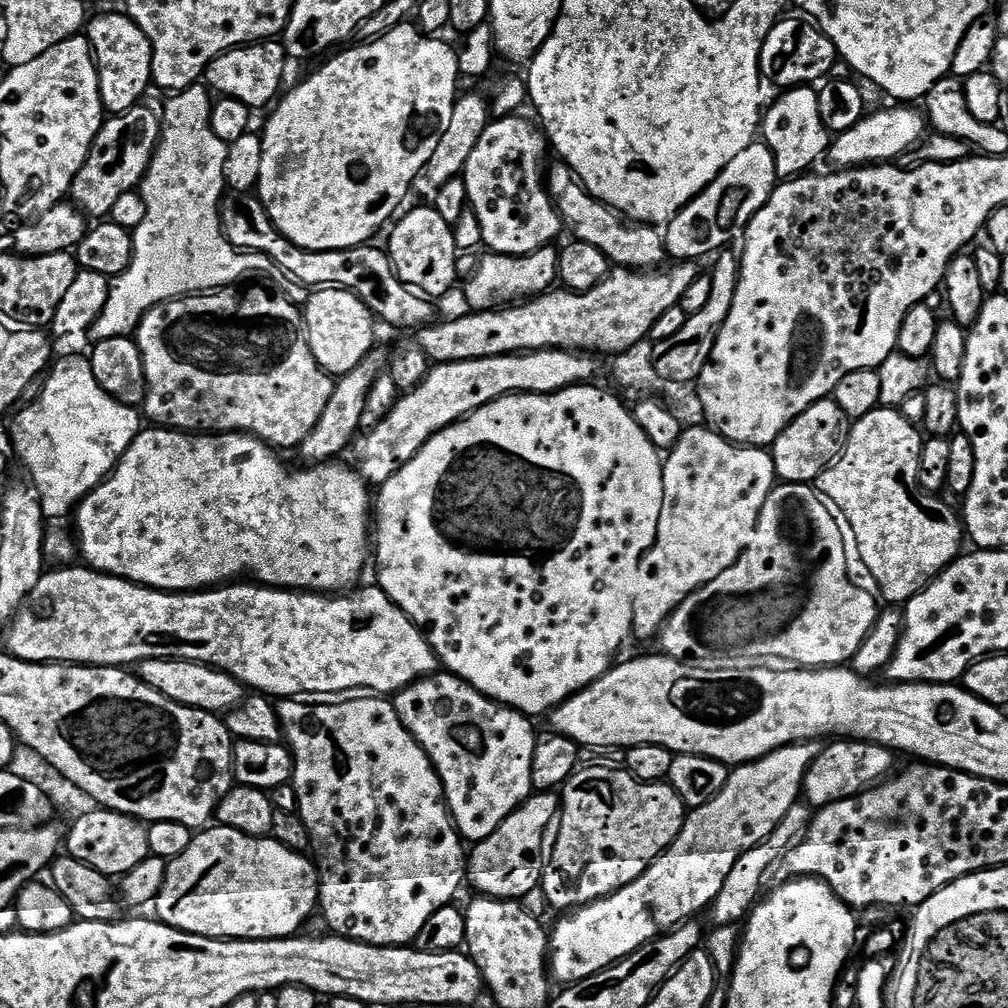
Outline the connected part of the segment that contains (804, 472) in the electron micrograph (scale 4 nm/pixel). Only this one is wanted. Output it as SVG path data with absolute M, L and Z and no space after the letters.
M835 398L814 402L814 406L802 410L802 414L798 414L798 418L794 418L794 422L790 422L770 445L777 477L786 484L812 484L839 460L848 443L849 431L850 421Z

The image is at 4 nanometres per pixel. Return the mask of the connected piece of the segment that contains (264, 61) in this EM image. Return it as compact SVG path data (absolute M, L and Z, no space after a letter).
M257 42L237 46L229 48L218 58L211 60L203 79L213 93L220 92L216 94L242 102L247 108L259 110L263 104L271 105L281 95L280 83L284 80L284 60L286 61L286 53L283 43L280 42Z

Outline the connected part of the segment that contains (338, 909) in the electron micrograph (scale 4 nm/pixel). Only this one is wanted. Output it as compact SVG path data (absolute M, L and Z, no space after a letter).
M360 694L355 698L344 698L341 704L332 702L308 702L300 698L284 698L279 701L280 727L283 739L292 753L292 779L290 788L296 791L295 811L302 818L306 830L312 839L314 863L320 873L320 903L319 911L324 911L324 920L331 931L337 936L344 936L347 940L357 940L363 944L373 944L383 948L408 946L419 941L426 922L438 910L449 907L456 896L456 891L466 880L466 847L465 841L456 830L456 823L452 821L452 814L448 810L448 800L444 796L444 787L440 775L430 762L426 750L402 726L396 713L395 703L391 699L381 698L376 694Z

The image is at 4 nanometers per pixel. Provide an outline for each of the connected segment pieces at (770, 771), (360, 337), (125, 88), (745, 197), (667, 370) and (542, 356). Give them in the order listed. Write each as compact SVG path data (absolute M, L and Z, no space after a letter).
M816 742L788 744L785 748L774 750L760 760L751 760L748 764L733 767L728 774L726 786L710 802L700 808L691 809L684 817L684 828L676 841L651 864L630 886L618 890L609 896L603 896L584 908L569 911L550 932L550 976L557 985L577 984L590 978L611 964L625 960L634 950L638 950L651 940L673 932L681 924L687 924L700 911L707 909L718 898L722 882L726 882L734 862L754 846L762 843L771 832L786 818L786 814L801 799L806 770L821 752Z
M321 288L313 291L302 311L308 345L316 363L333 378L341 378L358 367L377 343L377 321L372 311L345 288Z
M123 11L104 12L87 21L86 35L96 59L100 75L100 93L104 111L108 114L125 112L137 107L144 91L152 84L152 43L139 26Z
M764 142L751 144L664 228L664 246L669 257L677 261L695 261L727 249L744 234L754 214L766 204L776 189L779 177L775 158Z
M732 250L721 251L717 255L714 270L711 269L711 296L705 309L698 314L689 316L686 324L670 338L656 342L653 352L653 362L659 376L672 382L695 383L708 364L709 356L713 352L713 344L717 340L722 325L729 316L730 306L733 305L734 294L739 280L739 257Z
M544 349L538 351L525 351L513 355L494 356L480 360L466 360L460 362L437 363L427 373L424 380L411 391L405 391L397 400L394 410L382 418L378 426L367 429L364 437L357 439L354 444L356 448L356 460L358 471L369 485L379 486L385 484L390 477L418 450L422 450L424 443L434 434L438 434L443 428L450 427L459 420L463 420L468 414L480 409L489 402L497 400L498 397L512 395L514 392L552 393L559 392L563 388L572 387L574 384L591 381L594 377L594 362L586 354L562 349Z

